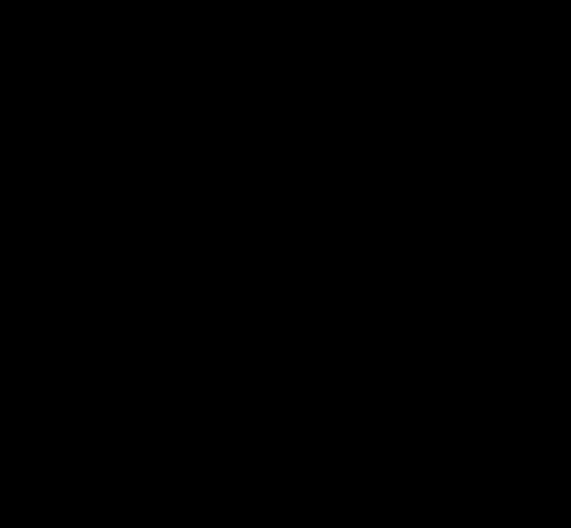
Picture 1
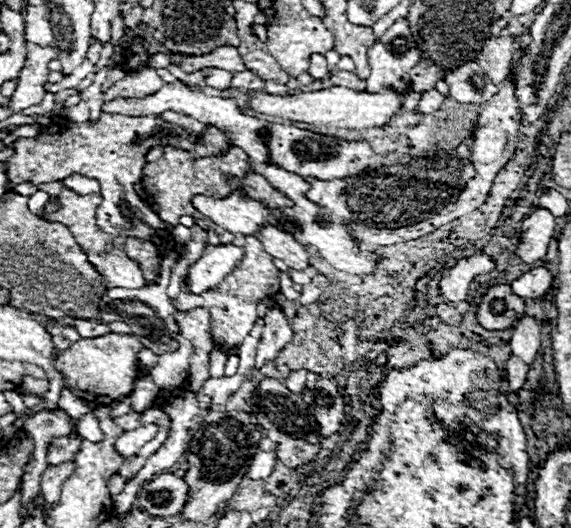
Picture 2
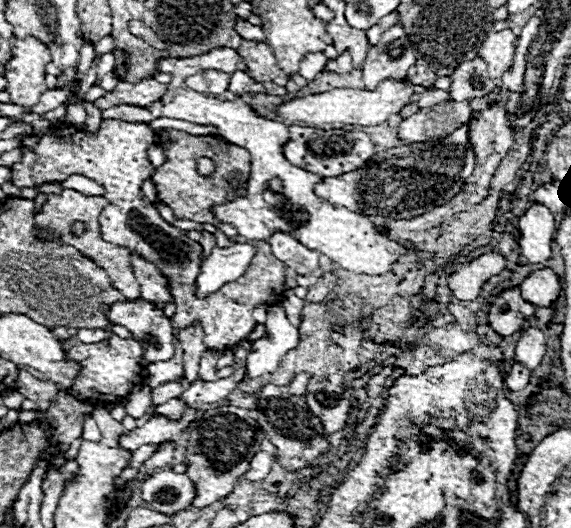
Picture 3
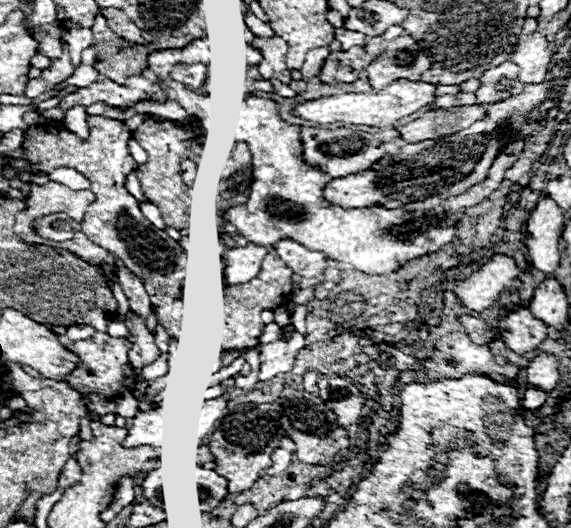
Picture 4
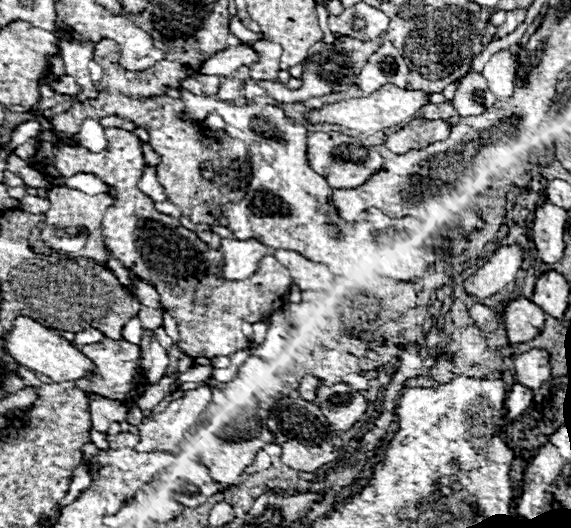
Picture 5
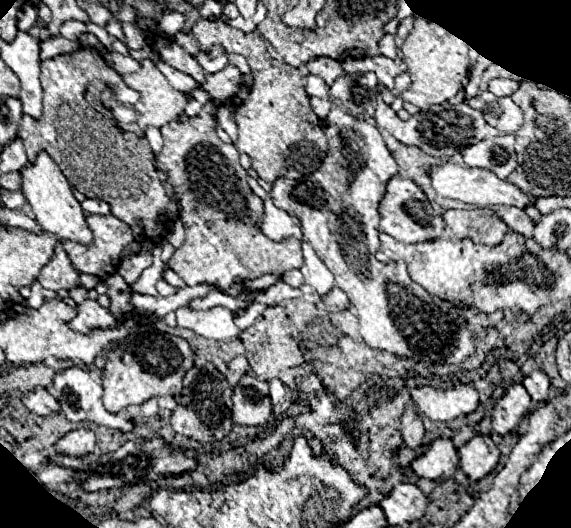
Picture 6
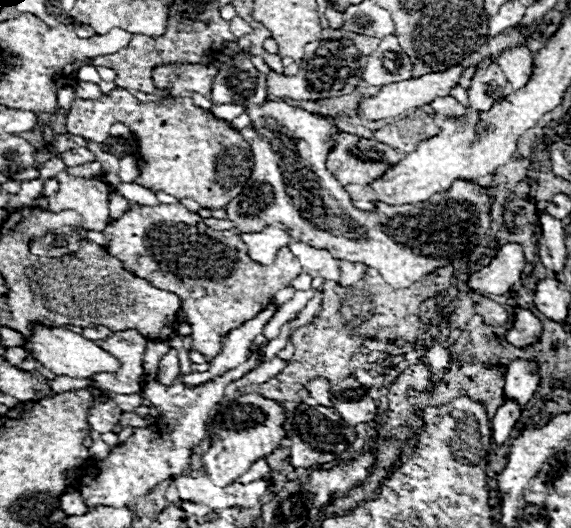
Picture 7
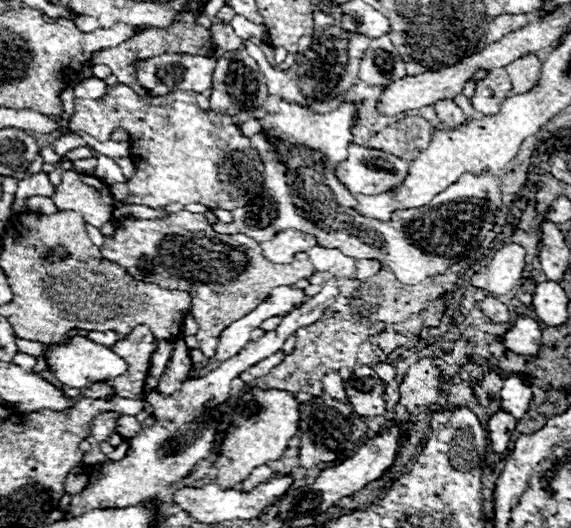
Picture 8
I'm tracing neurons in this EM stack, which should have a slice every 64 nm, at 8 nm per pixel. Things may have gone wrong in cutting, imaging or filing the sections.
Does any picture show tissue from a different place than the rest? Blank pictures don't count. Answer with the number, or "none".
none

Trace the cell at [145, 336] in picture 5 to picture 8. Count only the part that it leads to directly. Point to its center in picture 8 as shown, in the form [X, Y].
[177, 373]

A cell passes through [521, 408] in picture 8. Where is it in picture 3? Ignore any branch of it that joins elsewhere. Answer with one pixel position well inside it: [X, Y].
[530, 351]

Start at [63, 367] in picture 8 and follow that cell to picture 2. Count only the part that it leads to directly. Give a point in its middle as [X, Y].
[1, 331]

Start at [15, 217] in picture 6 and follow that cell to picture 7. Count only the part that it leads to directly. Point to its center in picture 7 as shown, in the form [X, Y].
[64, 384]

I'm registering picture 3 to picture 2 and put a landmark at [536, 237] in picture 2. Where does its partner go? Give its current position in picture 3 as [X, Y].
[536, 233]

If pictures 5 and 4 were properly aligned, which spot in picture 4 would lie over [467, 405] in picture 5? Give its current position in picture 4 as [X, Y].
[479, 409]

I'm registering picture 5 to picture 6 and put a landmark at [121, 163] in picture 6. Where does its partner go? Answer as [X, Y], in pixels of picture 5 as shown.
[88, 287]

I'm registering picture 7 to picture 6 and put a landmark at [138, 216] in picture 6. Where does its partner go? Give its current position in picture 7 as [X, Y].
[136, 321]

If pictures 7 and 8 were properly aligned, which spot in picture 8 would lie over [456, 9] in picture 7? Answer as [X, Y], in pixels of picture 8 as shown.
[455, 11]

